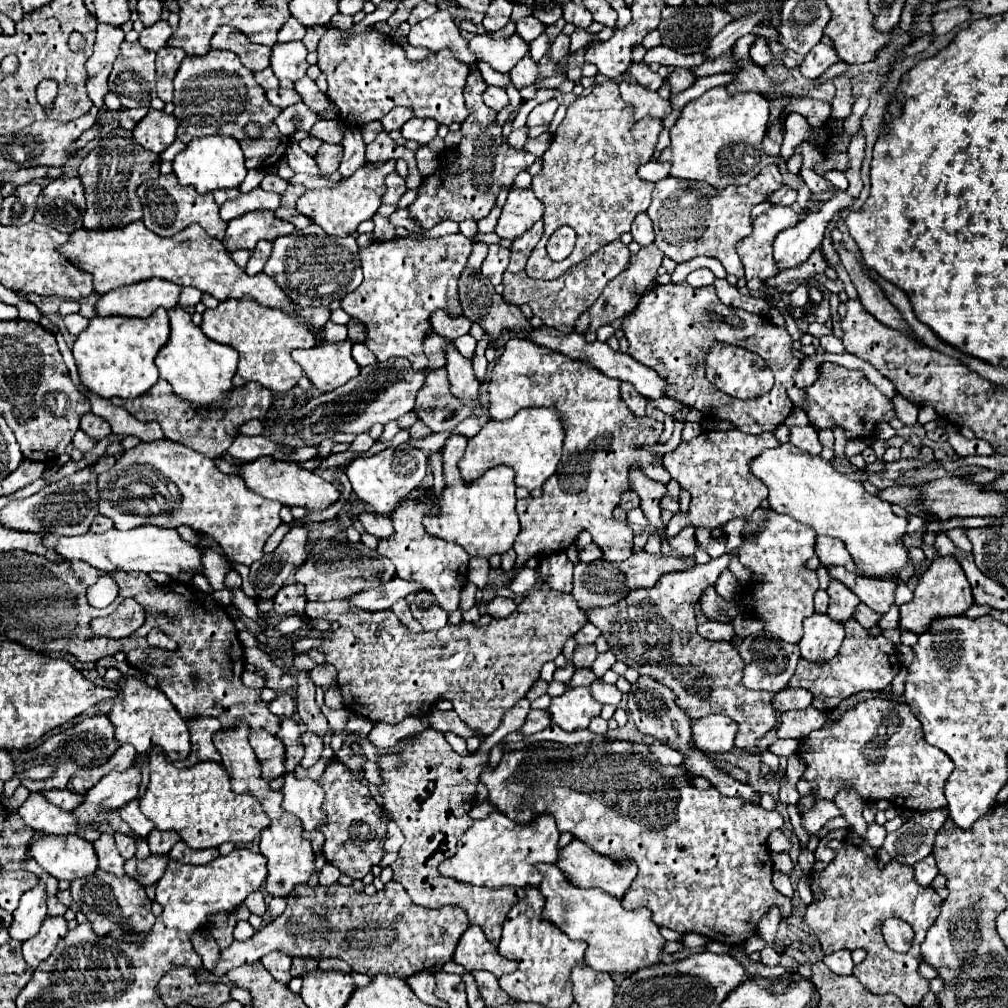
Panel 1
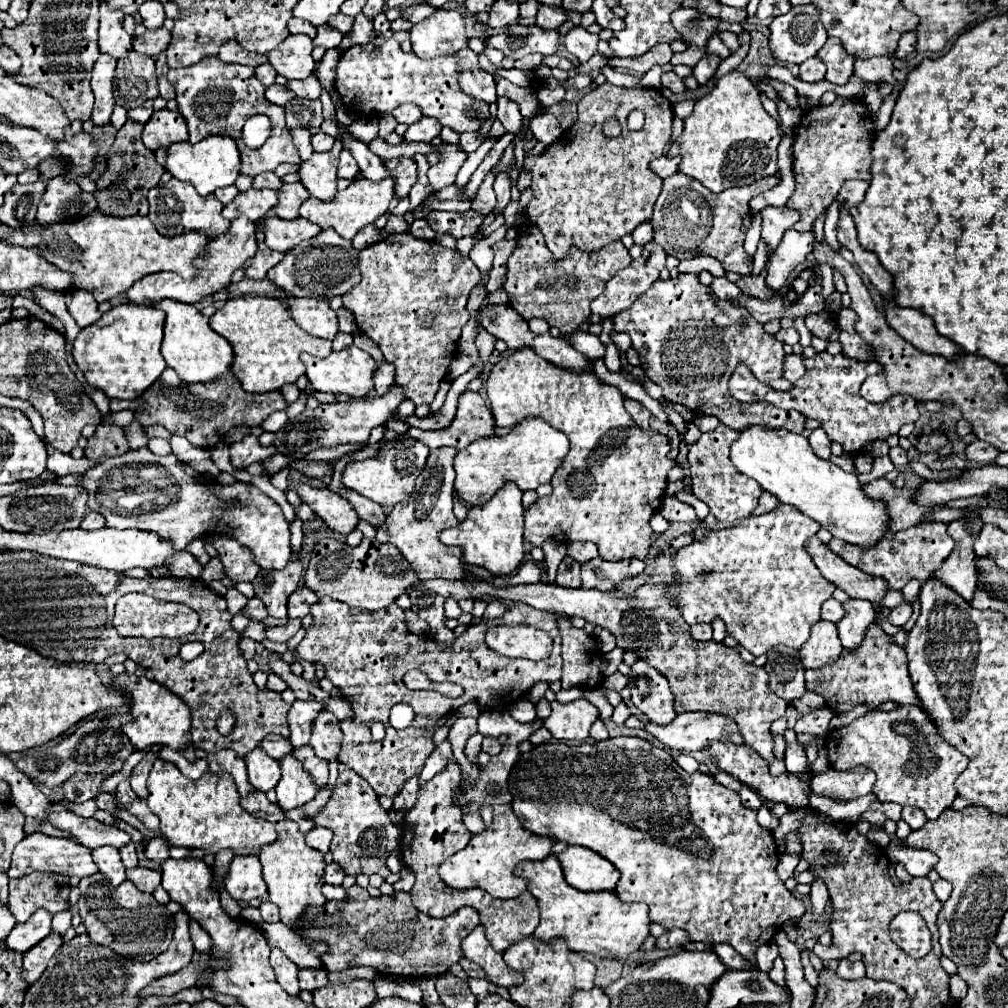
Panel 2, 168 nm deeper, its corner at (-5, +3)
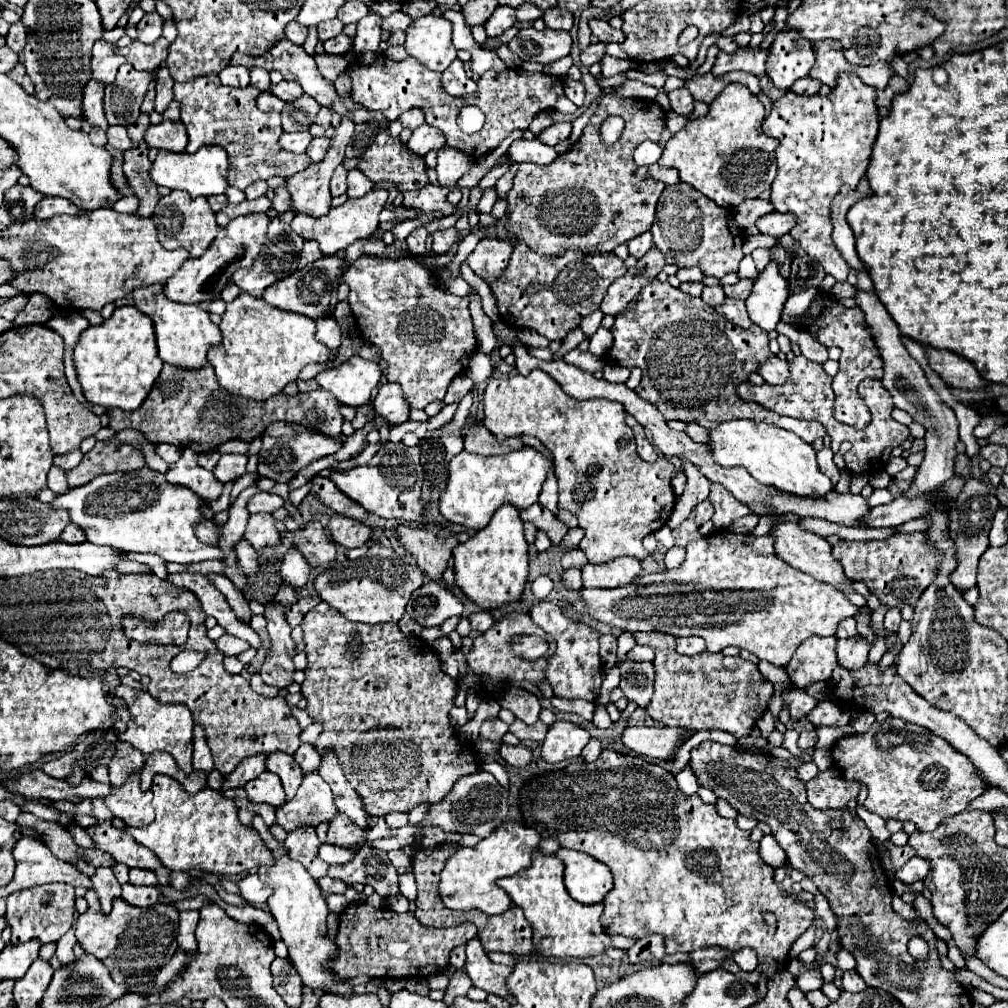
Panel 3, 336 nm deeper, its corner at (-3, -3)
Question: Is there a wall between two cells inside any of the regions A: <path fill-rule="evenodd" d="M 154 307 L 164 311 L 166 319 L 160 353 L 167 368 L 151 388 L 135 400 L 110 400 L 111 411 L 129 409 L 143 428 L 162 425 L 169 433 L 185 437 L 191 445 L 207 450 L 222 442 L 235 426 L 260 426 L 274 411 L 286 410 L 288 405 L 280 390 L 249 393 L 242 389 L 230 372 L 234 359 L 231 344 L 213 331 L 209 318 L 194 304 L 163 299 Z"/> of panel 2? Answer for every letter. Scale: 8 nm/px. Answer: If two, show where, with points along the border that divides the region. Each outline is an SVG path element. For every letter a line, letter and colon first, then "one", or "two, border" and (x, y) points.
A: two, border (167, 367), (172, 368), (183, 381), (188, 383), (207, 382), (224, 372), (229, 372)

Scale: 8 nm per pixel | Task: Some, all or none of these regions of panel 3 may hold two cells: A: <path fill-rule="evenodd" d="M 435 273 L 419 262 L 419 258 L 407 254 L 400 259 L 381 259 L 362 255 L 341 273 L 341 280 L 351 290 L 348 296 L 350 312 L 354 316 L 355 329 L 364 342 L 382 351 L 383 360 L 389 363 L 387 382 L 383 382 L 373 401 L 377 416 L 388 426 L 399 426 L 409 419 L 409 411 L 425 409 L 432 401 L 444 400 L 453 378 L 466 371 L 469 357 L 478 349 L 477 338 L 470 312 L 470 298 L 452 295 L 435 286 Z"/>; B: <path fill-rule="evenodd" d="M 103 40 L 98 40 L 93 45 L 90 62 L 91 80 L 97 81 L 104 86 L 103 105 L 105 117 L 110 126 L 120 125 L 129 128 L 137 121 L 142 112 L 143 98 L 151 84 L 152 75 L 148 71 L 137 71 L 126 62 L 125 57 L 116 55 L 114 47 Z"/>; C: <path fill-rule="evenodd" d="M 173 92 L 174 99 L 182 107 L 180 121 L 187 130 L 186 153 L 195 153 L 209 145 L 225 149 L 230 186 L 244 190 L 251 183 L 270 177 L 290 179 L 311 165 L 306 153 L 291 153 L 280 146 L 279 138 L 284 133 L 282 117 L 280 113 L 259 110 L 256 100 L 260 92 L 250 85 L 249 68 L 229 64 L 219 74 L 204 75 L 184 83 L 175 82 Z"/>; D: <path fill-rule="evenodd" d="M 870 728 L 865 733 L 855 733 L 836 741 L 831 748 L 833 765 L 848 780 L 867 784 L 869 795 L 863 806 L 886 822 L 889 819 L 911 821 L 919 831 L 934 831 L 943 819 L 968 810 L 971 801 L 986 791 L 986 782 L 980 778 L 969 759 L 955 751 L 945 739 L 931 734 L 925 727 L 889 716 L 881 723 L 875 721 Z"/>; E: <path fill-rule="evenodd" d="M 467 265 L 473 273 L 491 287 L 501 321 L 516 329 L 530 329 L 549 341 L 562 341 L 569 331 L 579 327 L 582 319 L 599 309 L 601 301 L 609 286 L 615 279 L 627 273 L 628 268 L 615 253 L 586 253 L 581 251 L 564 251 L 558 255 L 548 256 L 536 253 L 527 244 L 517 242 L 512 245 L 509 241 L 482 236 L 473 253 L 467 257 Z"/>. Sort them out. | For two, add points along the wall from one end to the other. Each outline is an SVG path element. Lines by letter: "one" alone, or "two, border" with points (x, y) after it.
A: two, border (387, 381), (395, 382), (401, 388), (403, 397), (411, 407)
B: two, border (126, 62), (117, 71), (113, 81), (104, 86)
C: two, border (218, 74), (219, 80), (227, 86), (243, 87), (249, 85)
D: one
E: two, border (514, 245), (507, 264), (495, 278), (487, 282)

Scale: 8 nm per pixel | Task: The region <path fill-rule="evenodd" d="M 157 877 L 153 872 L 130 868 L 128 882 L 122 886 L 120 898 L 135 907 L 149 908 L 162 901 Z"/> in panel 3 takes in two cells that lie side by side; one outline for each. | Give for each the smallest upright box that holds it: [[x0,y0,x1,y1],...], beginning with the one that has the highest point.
[[128,868,157,886],[120,882,162,908]]

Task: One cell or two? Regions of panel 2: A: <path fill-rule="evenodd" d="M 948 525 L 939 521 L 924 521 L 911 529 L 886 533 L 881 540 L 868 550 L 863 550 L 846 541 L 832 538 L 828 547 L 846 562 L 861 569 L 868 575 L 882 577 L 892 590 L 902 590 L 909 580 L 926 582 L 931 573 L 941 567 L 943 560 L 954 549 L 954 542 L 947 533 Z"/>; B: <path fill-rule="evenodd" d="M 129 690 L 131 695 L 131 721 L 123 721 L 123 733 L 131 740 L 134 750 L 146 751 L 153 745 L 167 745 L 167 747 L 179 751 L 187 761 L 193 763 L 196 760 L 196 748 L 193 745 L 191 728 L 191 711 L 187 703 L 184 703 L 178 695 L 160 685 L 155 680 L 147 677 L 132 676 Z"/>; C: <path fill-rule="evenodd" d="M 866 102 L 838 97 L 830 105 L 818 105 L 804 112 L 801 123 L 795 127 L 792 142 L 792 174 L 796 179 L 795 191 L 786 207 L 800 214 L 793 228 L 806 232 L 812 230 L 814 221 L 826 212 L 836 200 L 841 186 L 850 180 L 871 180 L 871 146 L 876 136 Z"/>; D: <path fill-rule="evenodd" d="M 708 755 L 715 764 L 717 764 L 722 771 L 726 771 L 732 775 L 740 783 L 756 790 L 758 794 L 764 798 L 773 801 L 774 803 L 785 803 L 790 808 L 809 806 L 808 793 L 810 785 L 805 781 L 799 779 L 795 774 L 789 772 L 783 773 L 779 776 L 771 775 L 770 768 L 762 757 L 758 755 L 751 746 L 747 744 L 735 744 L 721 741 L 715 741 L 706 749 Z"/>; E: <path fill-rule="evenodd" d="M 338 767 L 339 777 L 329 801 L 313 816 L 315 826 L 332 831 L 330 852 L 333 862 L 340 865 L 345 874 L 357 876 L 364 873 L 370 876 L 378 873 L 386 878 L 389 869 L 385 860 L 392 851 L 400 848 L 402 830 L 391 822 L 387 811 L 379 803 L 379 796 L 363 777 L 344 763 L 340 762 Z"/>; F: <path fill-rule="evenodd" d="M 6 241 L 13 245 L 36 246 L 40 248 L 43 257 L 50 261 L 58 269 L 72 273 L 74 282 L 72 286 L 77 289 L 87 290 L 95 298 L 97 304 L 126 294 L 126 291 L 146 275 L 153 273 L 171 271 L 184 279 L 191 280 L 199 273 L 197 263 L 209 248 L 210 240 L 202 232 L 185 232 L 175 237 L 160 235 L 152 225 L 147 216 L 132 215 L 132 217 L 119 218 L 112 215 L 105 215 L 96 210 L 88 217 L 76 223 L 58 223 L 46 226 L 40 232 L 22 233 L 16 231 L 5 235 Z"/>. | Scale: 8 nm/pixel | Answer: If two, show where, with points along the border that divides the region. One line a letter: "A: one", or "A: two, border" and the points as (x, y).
A: one
B: one
C: one
D: one
E: one
F: one

